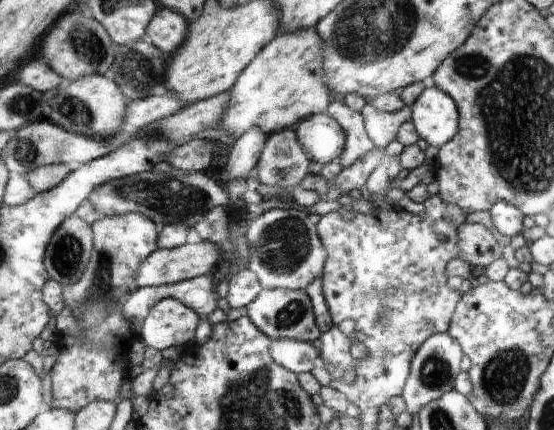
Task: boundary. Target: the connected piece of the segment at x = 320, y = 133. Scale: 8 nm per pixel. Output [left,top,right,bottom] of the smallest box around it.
[294,113,345,165]

